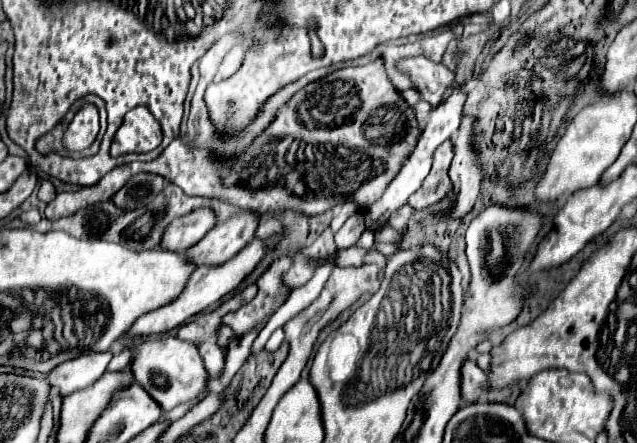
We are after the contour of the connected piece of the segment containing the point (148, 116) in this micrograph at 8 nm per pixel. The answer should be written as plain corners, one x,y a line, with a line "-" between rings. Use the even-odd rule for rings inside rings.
134,107
126,117
122,127
116,131
110,155
118,157
124,153
146,153
162,143
160,123
146,107

